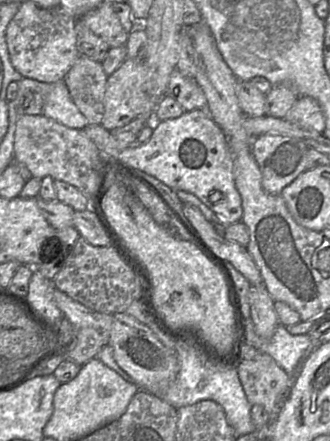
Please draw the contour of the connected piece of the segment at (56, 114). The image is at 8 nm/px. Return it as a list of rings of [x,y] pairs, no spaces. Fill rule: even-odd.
[[[61,80],[50,84],[50,91],[45,95],[43,115],[71,129],[83,129],[88,125]]]

